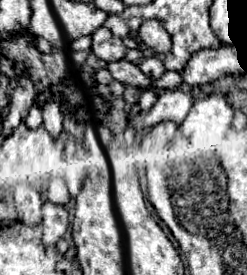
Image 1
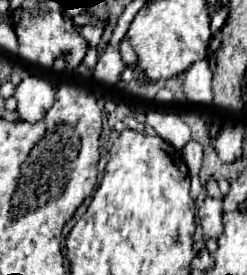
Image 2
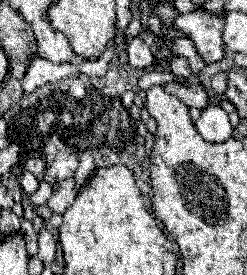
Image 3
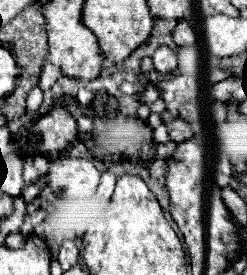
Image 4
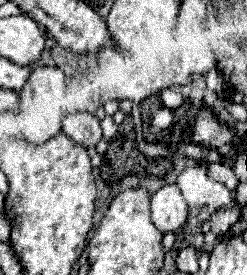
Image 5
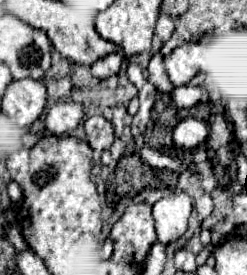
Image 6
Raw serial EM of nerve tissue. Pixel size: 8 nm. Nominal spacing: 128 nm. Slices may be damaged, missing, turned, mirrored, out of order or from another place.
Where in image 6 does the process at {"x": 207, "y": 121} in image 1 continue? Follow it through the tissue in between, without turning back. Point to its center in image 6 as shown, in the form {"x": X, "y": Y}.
{"x": 64, "y": 118}

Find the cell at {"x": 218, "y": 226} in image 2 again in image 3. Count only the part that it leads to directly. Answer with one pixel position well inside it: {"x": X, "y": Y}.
{"x": 48, "y": 245}

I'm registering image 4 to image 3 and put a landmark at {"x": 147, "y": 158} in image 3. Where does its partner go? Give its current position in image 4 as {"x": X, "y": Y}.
{"x": 164, "y": 159}

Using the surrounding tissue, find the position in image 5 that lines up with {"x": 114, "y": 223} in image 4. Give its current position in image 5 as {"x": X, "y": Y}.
{"x": 148, "y": 224}

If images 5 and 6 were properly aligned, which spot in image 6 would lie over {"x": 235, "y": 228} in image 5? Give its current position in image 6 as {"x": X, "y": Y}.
{"x": 240, "y": 226}

